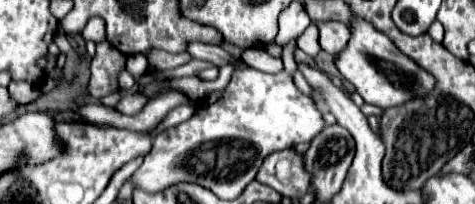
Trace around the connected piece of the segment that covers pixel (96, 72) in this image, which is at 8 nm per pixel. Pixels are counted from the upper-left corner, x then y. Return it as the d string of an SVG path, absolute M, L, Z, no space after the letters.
M108 42L96 44L96 56L92 60L92 76L88 82L88 94L92 98L102 98L118 90L118 72L124 68L124 56Z

